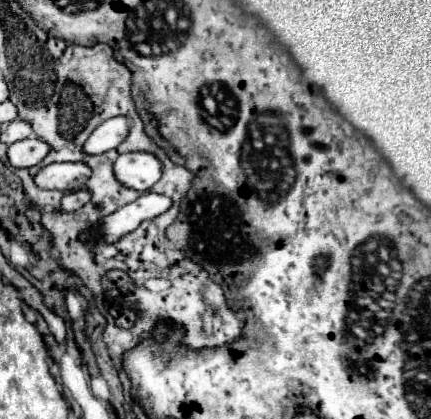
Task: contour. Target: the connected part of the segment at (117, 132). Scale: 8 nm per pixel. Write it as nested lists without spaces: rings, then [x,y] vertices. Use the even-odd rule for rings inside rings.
[[[123,116],[109,118],[101,126],[97,126],[95,132],[87,138],[87,142],[83,144],[83,152],[95,156],[95,154],[113,150],[127,138],[127,132],[129,132],[127,118],[123,118]]]

